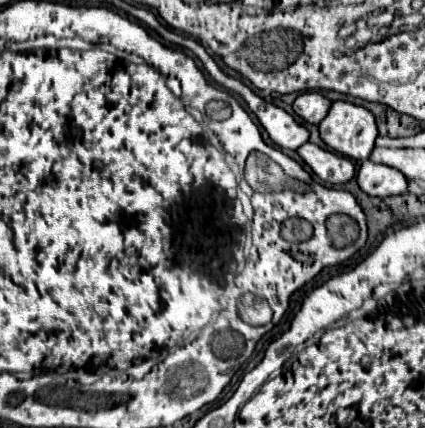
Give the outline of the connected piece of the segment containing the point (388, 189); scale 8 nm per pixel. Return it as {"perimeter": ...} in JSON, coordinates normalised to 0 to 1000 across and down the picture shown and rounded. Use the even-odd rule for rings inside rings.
{"perimeter":[[[852,379],[847,397],[842,397],[842,435],[871,453],[871,458],[932,458],[932,453],[951,453],[960,449],[955,435],[955,416],[946,416],[946,407],[936,407],[936,397],[927,397],[922,388],[899,388],[885,379]]]}

